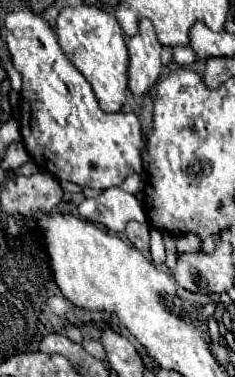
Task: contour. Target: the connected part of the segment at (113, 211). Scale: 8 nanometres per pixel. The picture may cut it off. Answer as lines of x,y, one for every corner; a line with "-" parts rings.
109,188
97,198
85,198
79,204
79,214
85,220
107,226
111,232
123,232
129,220
145,222
145,210
135,194
123,192
121,188

